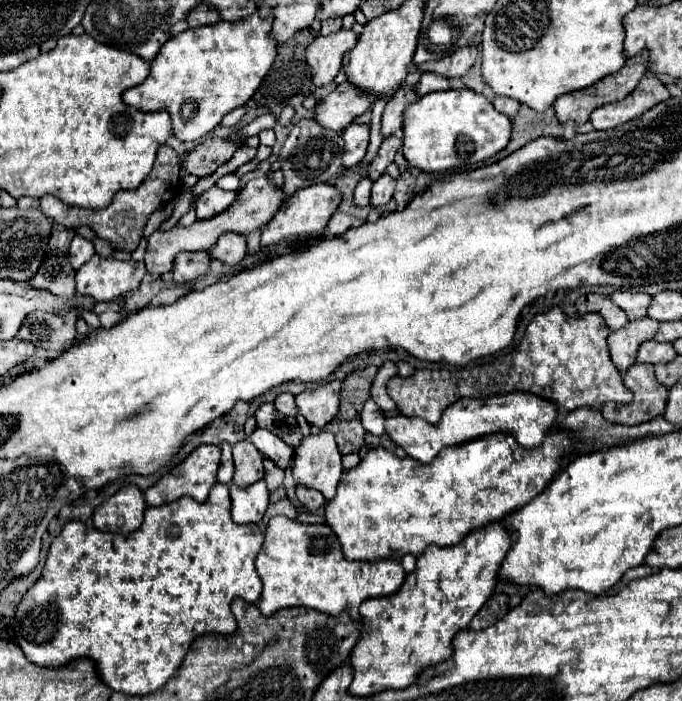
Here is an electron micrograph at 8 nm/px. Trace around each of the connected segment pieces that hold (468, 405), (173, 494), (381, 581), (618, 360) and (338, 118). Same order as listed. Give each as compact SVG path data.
M506 393L488 399L466 399L466 397L458 399L446 407L436 425L416 417L408 419L404 415L396 415L386 419L386 433L396 445L400 445L408 453L408 457L420 463L430 463L440 453L442 447L460 445L476 437L498 431L510 431L522 447L532 449L542 443L546 431L554 425L554 421L556 421L554 403L548 403L546 399L540 399L532 393Z
M202 445L194 449L188 459L178 467L178 473L164 475L156 485L144 491L144 499L148 505L164 505L172 503L184 495L204 503L210 487L216 483L216 469L220 463L220 447Z
M284 515L268 521L264 545L256 557L256 569L264 583L258 601L262 615L272 615L286 607L310 607L328 615L348 611L354 621L360 621L358 607L362 601L396 593L406 575L402 565L392 559L378 563L344 559L340 541L328 525L306 525Z
M644 317L644 319L634 319L626 323L622 329L610 333L608 347L610 347L612 361L620 373L628 371L628 367L636 363L636 353L640 343L654 339L656 331L658 331L658 321Z
M342 83L324 101L316 105L314 121L320 123L324 129L342 131L358 115L368 111L374 101L376 101L374 95L358 91L350 83Z

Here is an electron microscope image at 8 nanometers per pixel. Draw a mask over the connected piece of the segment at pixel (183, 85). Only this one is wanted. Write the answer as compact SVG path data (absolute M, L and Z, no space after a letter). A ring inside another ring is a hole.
M258 11L240 21L218 21L216 25L204 25L198 29L188 29L176 37L170 37L158 55L150 63L150 75L144 83L126 89L122 101L144 113L168 111L172 119L172 133L180 141L200 141L206 137L226 113L244 105L262 83L276 57L276 41L268 39L272 29L272 19L260 19Z

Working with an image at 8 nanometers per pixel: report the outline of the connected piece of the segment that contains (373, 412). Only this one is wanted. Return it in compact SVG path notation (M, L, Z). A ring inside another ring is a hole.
M368 399L364 403L360 419L362 419L362 425L364 425L364 429L368 433L372 433L372 435L384 435L384 415L382 415L382 409L372 399Z

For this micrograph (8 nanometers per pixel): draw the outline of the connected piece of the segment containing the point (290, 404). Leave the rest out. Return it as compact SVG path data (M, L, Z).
M282 393L274 399L274 407L282 413L282 415L290 415L290 417L296 417L298 413L298 407L296 407L296 401L294 401L294 395L290 393Z

